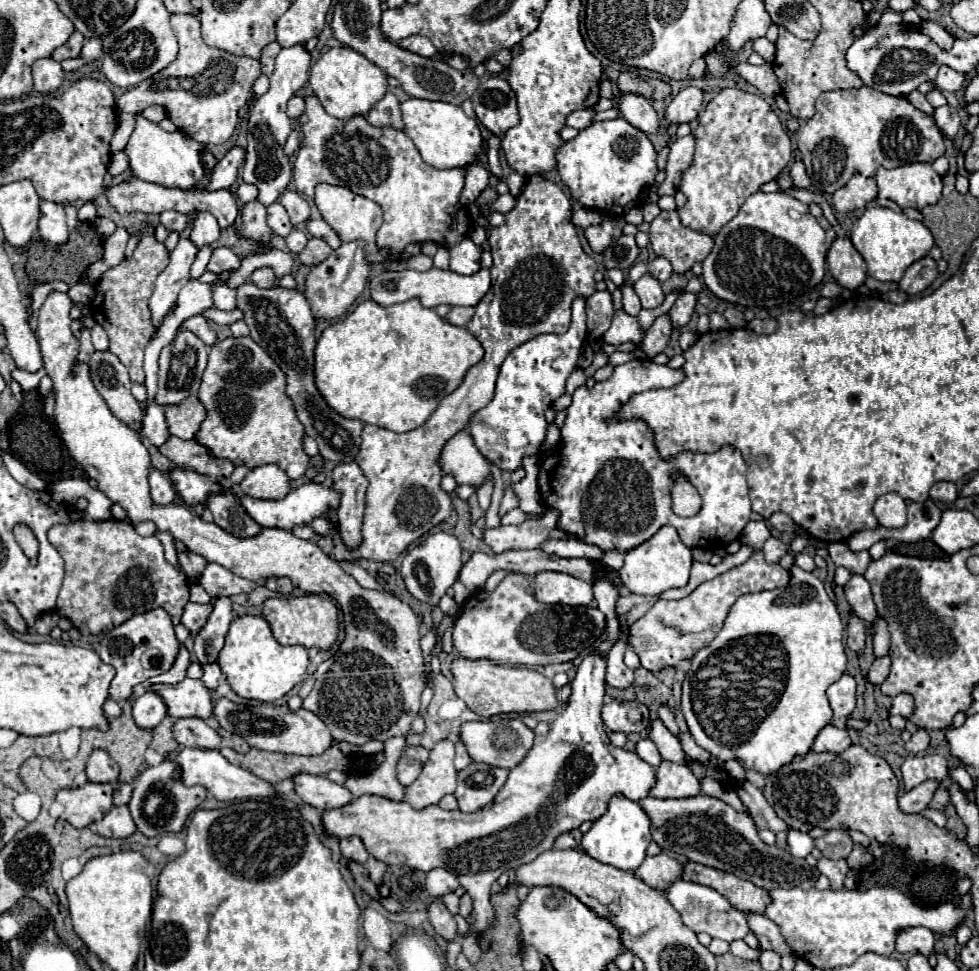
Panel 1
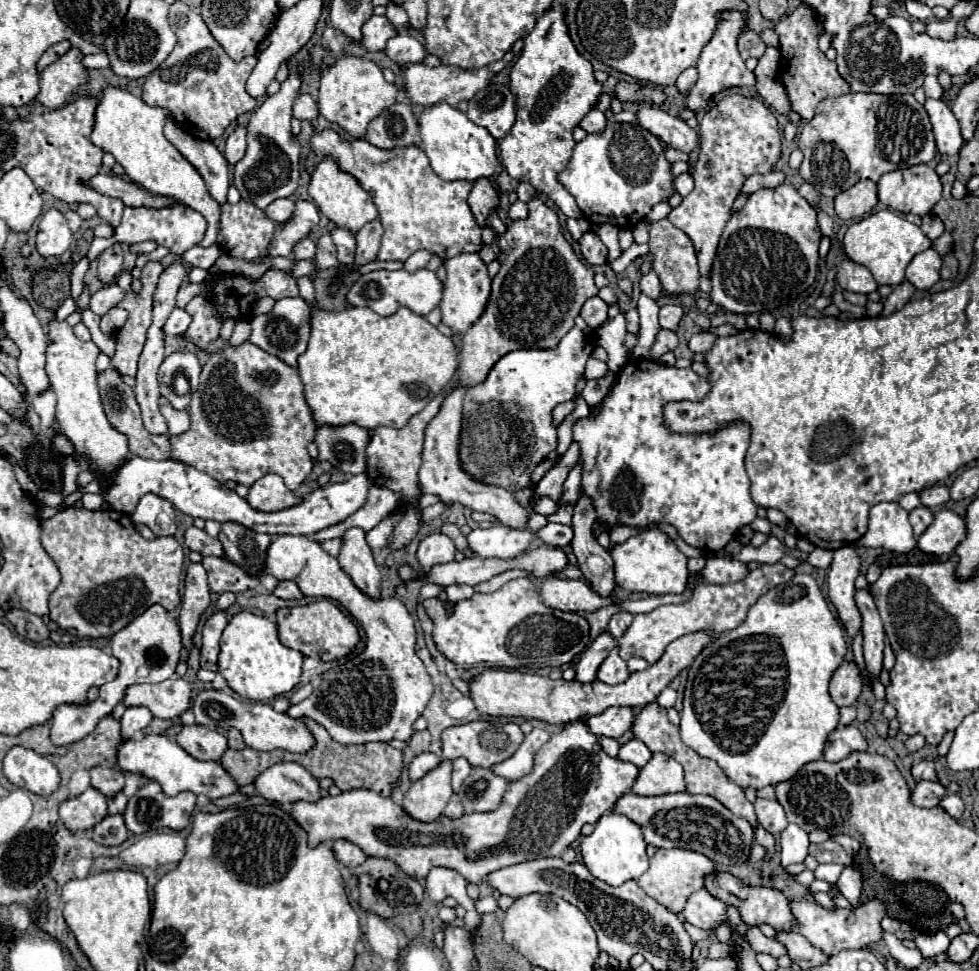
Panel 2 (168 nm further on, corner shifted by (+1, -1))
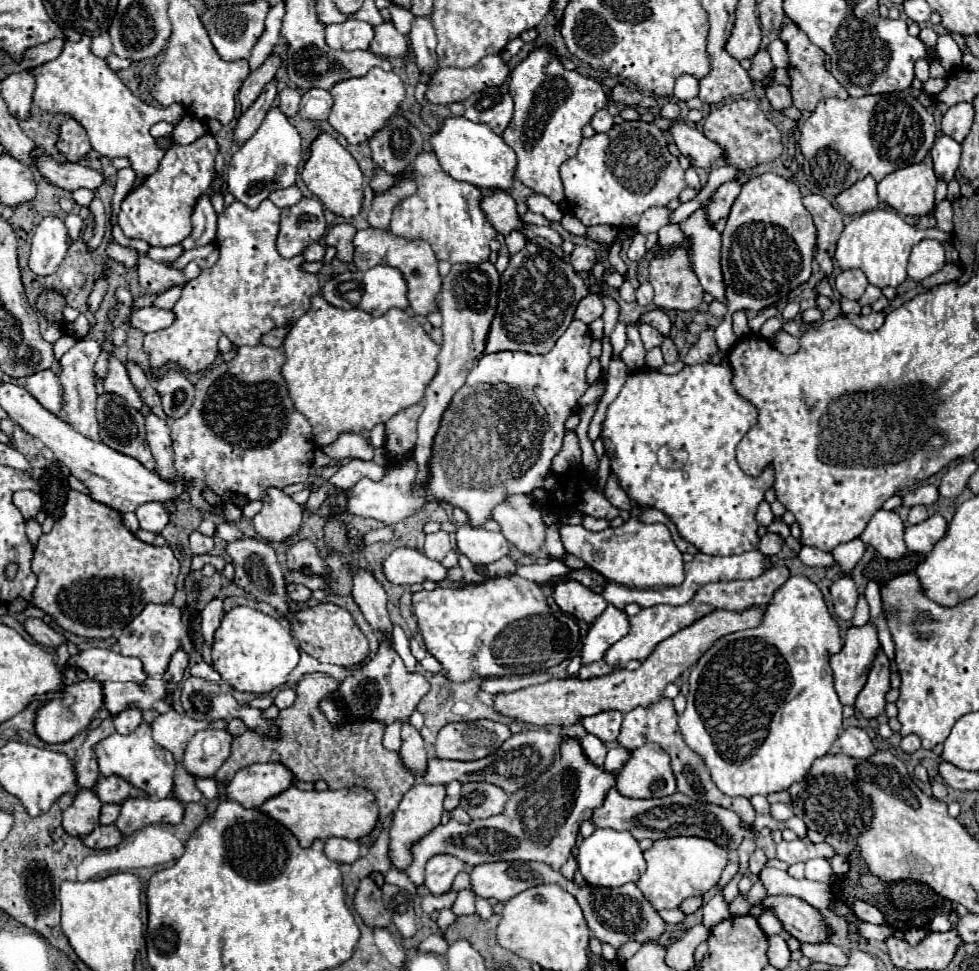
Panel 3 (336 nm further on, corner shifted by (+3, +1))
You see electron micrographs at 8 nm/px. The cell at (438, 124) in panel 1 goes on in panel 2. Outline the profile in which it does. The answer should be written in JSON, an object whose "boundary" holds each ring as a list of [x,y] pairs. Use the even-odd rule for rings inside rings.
{"boundary":[[[439,102],[425,108],[419,118],[421,148],[425,150],[433,172],[443,180],[477,180],[481,176],[491,178],[501,172],[501,164],[495,154],[495,138],[481,126],[473,124],[465,112]]]}

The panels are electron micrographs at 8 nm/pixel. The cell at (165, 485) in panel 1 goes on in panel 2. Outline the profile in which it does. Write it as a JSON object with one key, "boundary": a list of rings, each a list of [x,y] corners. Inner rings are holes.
{"boundary":[[[145,494],[135,512],[131,514],[135,524],[145,524],[153,530],[155,536],[171,536],[175,534],[175,512],[171,502],[157,494]]]}

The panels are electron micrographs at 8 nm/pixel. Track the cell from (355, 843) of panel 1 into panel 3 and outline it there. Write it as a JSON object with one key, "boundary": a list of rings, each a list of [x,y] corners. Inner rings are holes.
{"boundary":[[[329,838],[325,842],[325,854],[333,862],[353,864],[359,858],[359,842],[347,838]]]}

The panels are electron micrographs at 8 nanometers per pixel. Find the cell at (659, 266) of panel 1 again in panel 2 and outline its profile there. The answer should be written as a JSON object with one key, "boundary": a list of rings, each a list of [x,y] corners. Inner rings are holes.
{"boundary":[[[649,270],[647,274],[643,274],[643,278],[639,282],[639,288],[649,298],[657,298],[661,294],[661,282],[659,282],[659,276],[655,274],[655,270]]]}

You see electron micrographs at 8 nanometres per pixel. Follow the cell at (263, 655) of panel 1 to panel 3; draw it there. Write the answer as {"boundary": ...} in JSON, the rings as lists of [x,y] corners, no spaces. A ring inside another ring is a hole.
{"boundary":[[[235,606],[223,616],[221,626],[215,632],[211,656],[213,668],[231,688],[255,694],[267,694],[273,688],[283,686],[287,674],[299,662],[299,650],[291,630],[273,616],[267,616],[261,610],[249,606]]]}

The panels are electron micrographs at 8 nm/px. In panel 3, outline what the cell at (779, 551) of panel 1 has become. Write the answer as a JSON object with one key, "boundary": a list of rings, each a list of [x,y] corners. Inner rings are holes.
{"boundary":[[[767,532],[763,538],[761,538],[761,544],[759,544],[759,550],[765,554],[765,556],[775,556],[783,546],[783,540],[777,536],[777,534],[771,534]]]}

